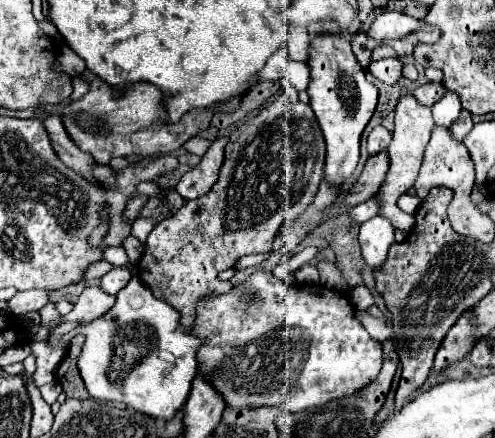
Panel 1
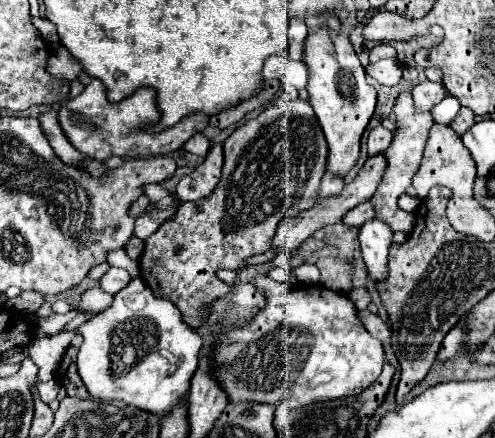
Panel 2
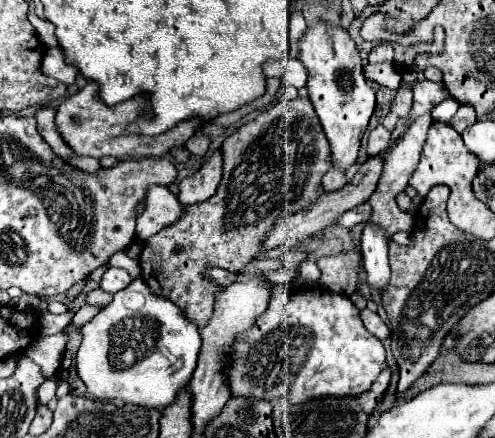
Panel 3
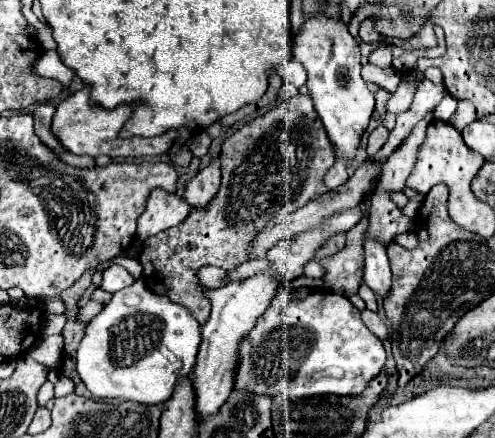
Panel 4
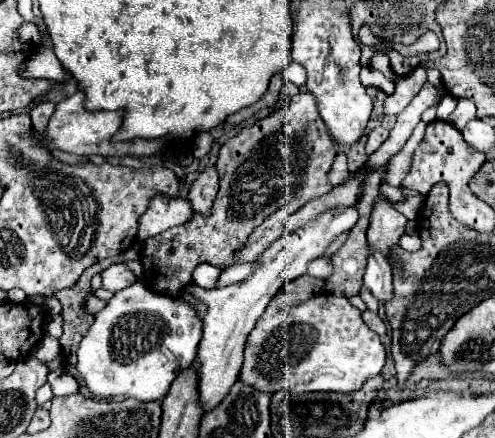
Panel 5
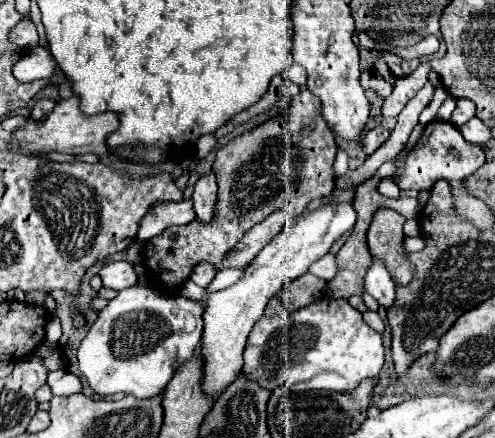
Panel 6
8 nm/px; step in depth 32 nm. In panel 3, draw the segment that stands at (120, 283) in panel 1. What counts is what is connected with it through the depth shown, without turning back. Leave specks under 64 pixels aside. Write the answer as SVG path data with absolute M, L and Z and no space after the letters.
M108 266L108 270L106 270L104 276L102 276L100 288L106 290L106 292L112 292L112 294L114 294L114 292L126 288L130 282L132 282L132 278L130 278L130 274L128 274L124 268Z

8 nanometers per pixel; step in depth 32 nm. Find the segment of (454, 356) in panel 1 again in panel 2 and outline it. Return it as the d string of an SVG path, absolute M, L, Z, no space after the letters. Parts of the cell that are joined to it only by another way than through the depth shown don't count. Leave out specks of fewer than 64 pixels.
M462 322L456 328L452 328L452 332L448 332L448 336L444 338L444 342L440 346L440 352L438 352L438 360L440 362L444 362L444 360L448 360L448 358L452 358L456 354L460 354L460 346L462 346L462 340L466 336L464 332L466 330L464 330Z

